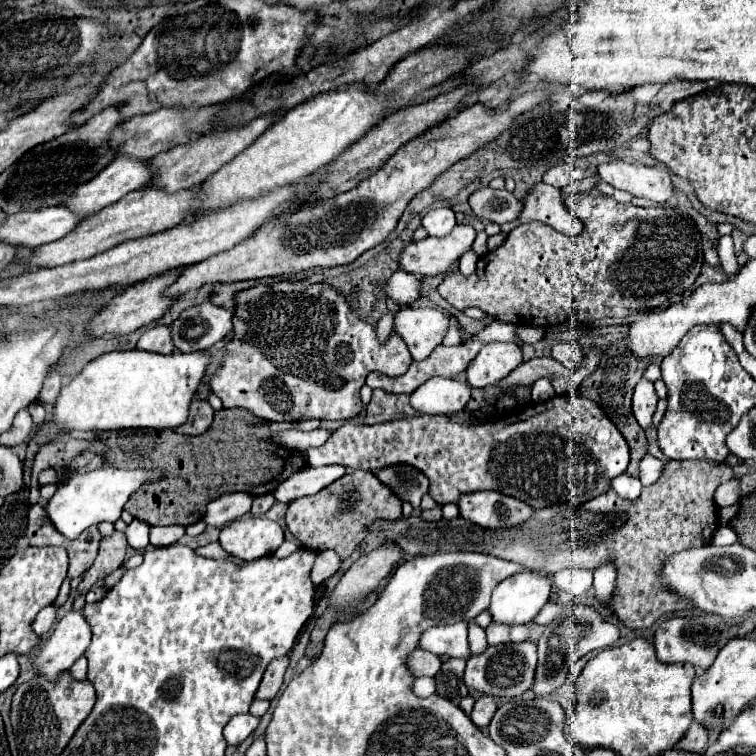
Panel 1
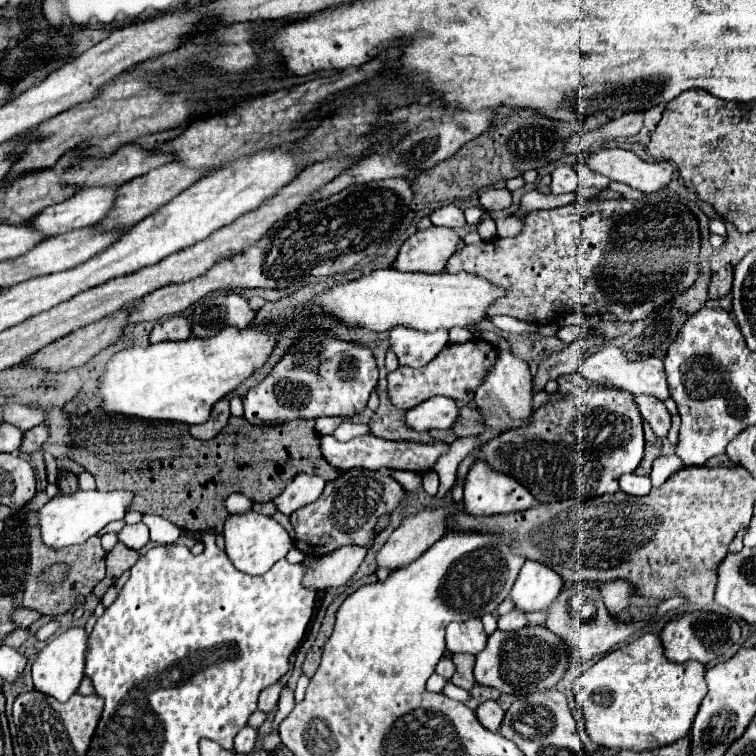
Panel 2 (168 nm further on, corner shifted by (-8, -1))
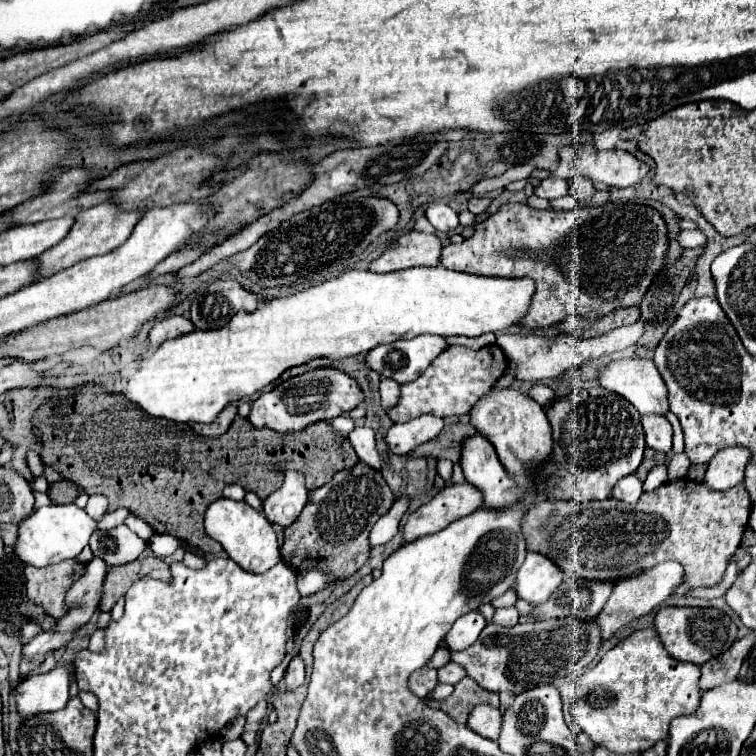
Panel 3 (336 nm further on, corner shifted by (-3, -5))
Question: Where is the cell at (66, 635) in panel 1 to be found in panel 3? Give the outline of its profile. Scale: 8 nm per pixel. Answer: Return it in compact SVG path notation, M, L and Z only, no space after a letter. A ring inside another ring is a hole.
M55 666L47 674L27 678L17 686L17 710L19 716L31 716L35 712L55 712L69 702L69 672L63 666Z

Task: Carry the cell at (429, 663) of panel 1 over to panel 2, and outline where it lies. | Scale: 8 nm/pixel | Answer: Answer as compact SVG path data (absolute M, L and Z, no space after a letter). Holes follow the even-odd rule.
M442 658L442 660L438 662L438 666L436 666L436 672L438 672L440 676L444 676L446 680L450 680L450 678L454 676L454 670L456 670L456 666L454 666L454 662L452 662L450 658Z

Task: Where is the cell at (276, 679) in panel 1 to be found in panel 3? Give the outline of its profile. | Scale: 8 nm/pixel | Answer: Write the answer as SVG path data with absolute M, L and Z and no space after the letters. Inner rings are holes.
M259 700L259 704L255 704L255 708L251 708L251 712L247 714L247 724L245 724L245 732L243 732L243 742L247 746L257 742L257 734L263 726L263 720L267 716L267 700Z

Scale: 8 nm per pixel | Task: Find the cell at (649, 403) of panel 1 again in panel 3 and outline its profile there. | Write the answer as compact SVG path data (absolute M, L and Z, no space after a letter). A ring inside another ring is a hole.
M643 414L641 424L645 430L645 440L647 446L659 452L669 452L671 450L671 438L673 438L673 428L667 422L665 416L659 414Z

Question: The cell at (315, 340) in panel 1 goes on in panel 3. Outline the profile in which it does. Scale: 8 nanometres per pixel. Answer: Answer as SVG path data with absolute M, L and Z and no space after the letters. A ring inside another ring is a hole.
M315 368L281 382L271 392L261 394L251 404L249 422L255 428L271 428L277 432L289 432L289 430L297 432L313 422L331 420L335 416L351 412L361 400L363 400L363 390L357 384L357 380L351 378L347 372L335 370L335 368Z

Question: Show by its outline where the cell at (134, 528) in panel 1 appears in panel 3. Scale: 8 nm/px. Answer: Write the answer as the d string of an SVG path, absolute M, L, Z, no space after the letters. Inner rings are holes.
M125 524L113 530L97 530L91 536L89 546L95 556L101 556L109 566L111 564L127 564L145 550L147 542L143 542L135 532L131 532Z

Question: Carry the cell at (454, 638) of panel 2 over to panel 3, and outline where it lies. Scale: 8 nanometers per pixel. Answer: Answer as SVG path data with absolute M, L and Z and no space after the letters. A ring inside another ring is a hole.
M469 612L455 620L453 628L445 636L445 644L451 652L459 652L469 648L485 628L485 618L479 612Z

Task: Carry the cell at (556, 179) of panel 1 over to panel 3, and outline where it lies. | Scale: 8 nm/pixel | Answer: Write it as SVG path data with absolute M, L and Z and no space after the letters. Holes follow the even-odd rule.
M545 178L541 180L541 184L535 188L535 194L539 198L547 198L547 200L555 200L555 198L563 198L569 194L569 182L561 180L561 178Z

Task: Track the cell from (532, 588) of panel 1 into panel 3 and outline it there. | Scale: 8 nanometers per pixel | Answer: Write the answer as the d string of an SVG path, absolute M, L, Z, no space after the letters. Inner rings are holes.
M527 552L527 558L517 572L515 592L517 598L529 602L531 606L539 606L549 600L549 596L559 588L561 580L563 572L559 572L557 566L551 566L545 556Z

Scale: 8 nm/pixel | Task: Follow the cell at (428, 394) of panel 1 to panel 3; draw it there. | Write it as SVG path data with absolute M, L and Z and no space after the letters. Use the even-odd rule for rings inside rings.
M421 414L409 422L393 424L387 432L387 446L393 452L409 454L419 444L433 440L443 430L443 418L433 414Z

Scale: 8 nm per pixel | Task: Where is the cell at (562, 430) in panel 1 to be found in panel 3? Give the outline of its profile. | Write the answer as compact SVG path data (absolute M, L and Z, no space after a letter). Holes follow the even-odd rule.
M605 388L575 390L563 398L557 398L545 412L553 428L553 458L547 458L543 464L539 464L533 474L533 486L539 496L549 500L573 500L579 504L605 500L611 496L611 490L619 478L629 476L639 468L645 450L645 436L639 412L621 396L605 392Z

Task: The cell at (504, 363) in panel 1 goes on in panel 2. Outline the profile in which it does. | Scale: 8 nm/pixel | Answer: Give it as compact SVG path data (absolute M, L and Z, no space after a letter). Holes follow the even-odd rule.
M500 352L492 372L484 378L482 386L476 390L474 404L476 408L480 408L480 412L484 412L484 426L496 432L506 432L530 424L534 410L532 410L532 374L528 370L528 364L516 358L512 352Z

